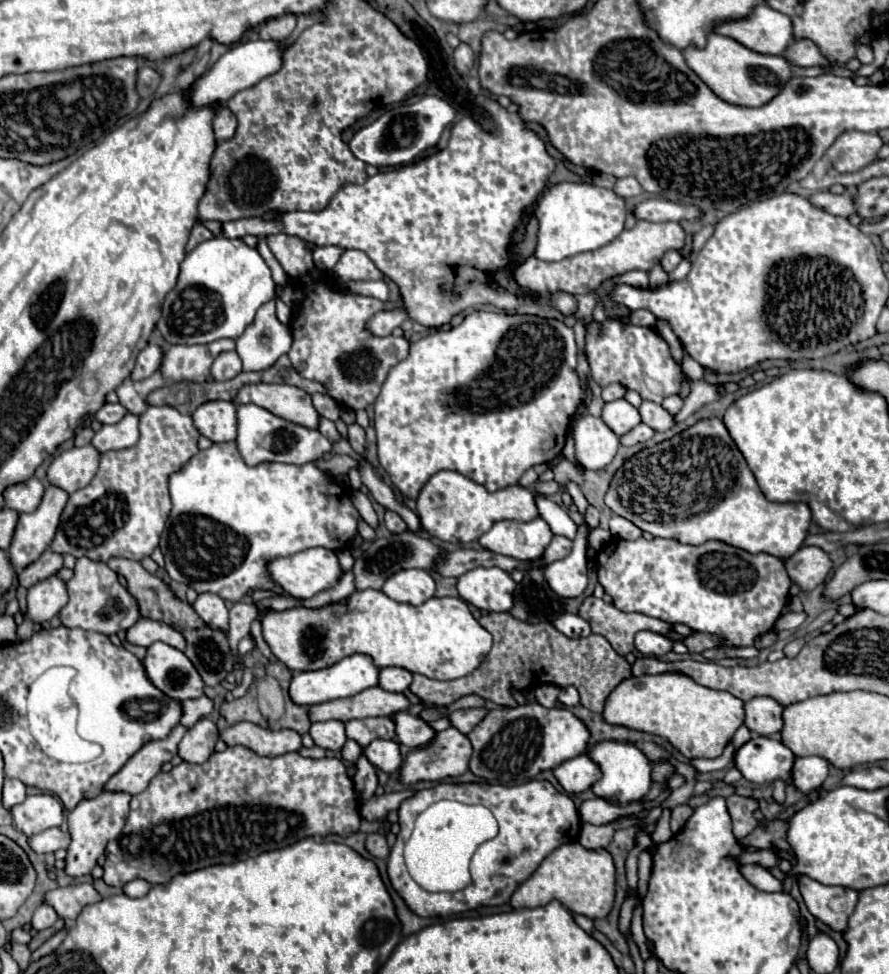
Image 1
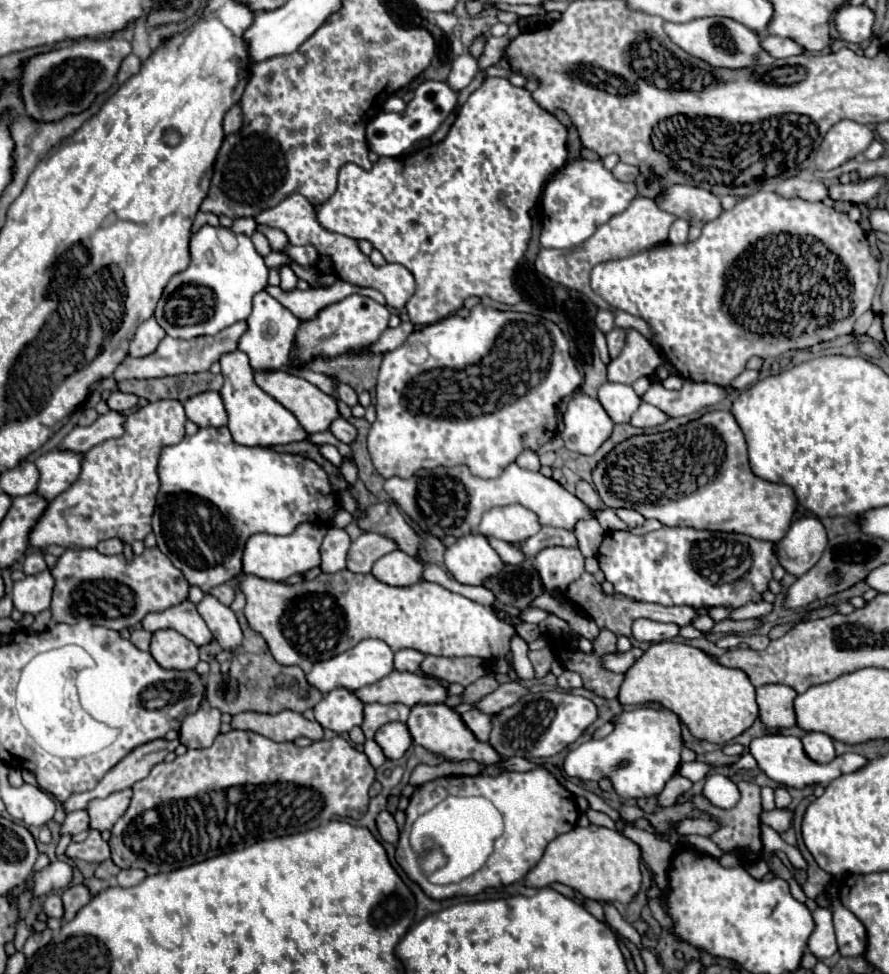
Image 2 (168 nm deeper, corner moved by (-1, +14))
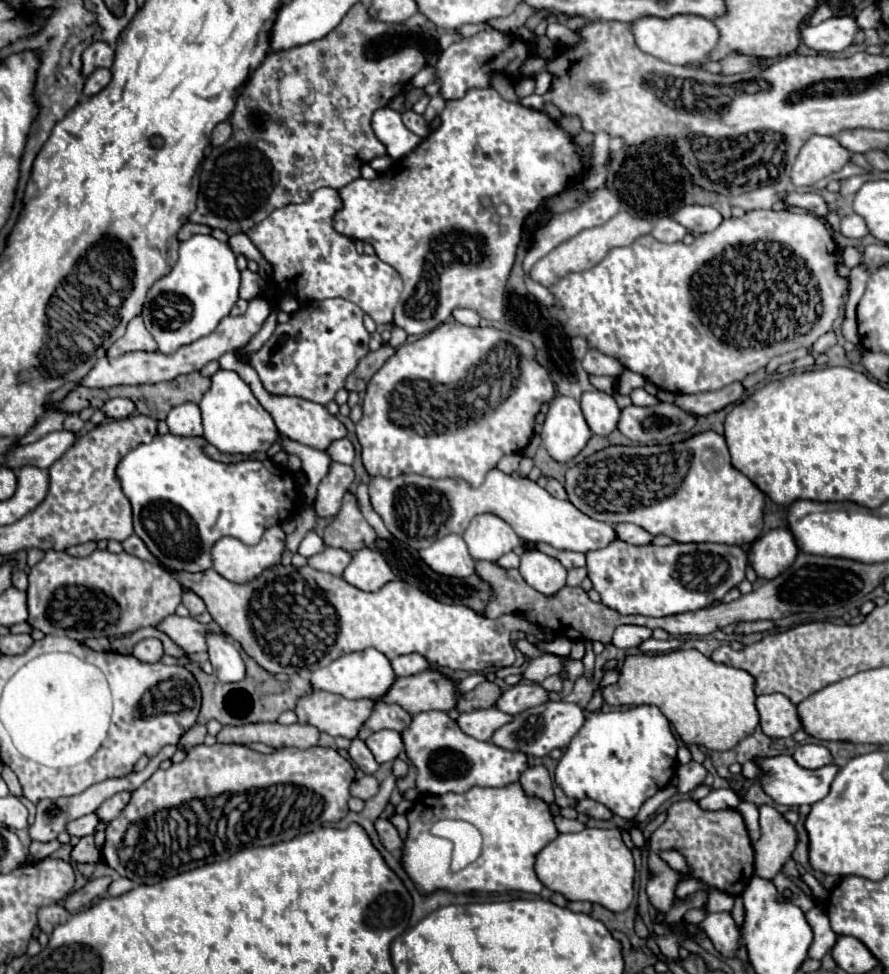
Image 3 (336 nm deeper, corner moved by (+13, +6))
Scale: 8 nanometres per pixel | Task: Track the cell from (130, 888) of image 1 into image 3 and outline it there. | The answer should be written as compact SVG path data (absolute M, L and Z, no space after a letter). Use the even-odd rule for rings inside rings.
M119 877L119 879L115 879L115 881L111 883L109 895L111 895L111 897L119 897L119 895L131 891L131 889L133 889L133 883L131 883L129 879L125 879L125 877Z

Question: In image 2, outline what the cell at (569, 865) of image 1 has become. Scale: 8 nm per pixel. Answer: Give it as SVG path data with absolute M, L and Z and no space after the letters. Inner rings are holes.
M597 825L575 827L547 845L541 861L525 875L523 885L541 889L553 883L563 883L579 891L583 897L599 903L629 903L641 885L639 859L639 847L629 841L623 833Z

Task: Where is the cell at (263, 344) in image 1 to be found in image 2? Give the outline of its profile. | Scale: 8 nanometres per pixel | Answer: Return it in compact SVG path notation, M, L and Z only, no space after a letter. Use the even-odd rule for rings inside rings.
M261 291L253 297L253 311L247 317L247 331L245 335L241 335L239 339L239 349L243 353L247 353L251 367L257 369L287 369L287 361L289 361L289 353L291 353L291 343L293 337L299 329L299 319L285 309L277 299L273 299L267 291Z

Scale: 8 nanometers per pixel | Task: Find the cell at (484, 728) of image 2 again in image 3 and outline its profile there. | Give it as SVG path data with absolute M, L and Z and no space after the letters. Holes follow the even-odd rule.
M493 707L493 709L479 709L473 713L461 713L457 721L459 721L459 727L467 735L479 741L489 741L497 729L511 723L513 719L515 719L513 715L503 713L497 707Z

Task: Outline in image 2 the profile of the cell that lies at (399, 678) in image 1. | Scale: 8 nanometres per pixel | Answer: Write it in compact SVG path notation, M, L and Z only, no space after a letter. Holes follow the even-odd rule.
M401 649L395 653L395 669L397 671L409 671L409 673L417 673L419 671L419 665L423 661L423 653L415 651L415 649Z

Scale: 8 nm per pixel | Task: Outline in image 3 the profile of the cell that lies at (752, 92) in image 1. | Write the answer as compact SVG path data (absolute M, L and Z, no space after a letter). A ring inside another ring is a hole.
M673 15L669 19L639 17L631 23L631 31L641 51L673 65L707 61L707 55L713 49L713 45L717 45L717 37L719 37L717 27L701 15Z

